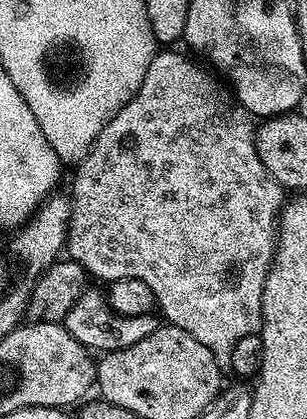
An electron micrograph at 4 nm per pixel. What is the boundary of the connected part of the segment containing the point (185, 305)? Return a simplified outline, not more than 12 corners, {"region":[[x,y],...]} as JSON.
{"region":[[158,51],[76,165],[67,256],[228,365],[287,192]]}

